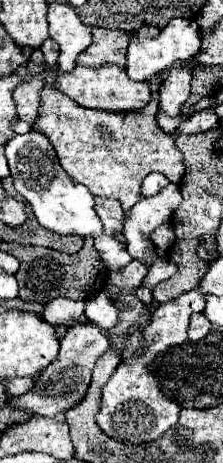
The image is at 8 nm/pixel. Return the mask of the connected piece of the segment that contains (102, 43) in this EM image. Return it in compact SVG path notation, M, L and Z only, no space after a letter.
M143 25L141 29L135 29L135 31L91 27L93 41L85 51L77 55L77 65L101 67L101 65L113 63L125 69L125 49L129 47L129 41L157 37L157 33L161 33L161 29L157 29L155 25Z

